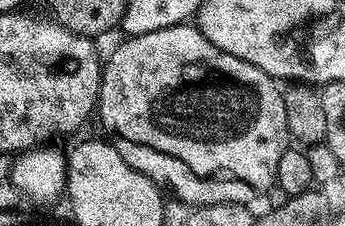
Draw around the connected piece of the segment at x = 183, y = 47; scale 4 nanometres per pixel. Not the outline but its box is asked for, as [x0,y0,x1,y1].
[97,24,289,206]

